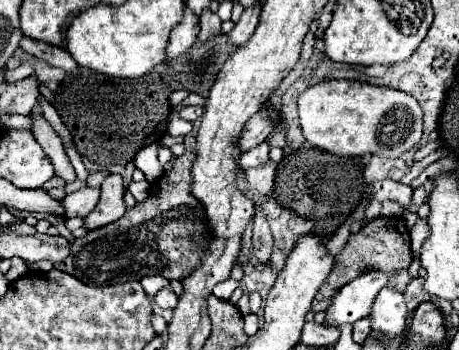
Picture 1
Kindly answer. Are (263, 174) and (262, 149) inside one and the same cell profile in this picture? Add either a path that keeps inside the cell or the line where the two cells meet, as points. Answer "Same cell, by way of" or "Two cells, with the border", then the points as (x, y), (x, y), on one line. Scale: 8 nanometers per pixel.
Two cells, with the border (245, 172), (248, 171), (248, 169), (251, 169), (252, 167), (257, 167), (258, 165), (263, 165), (264, 163), (271, 161)

